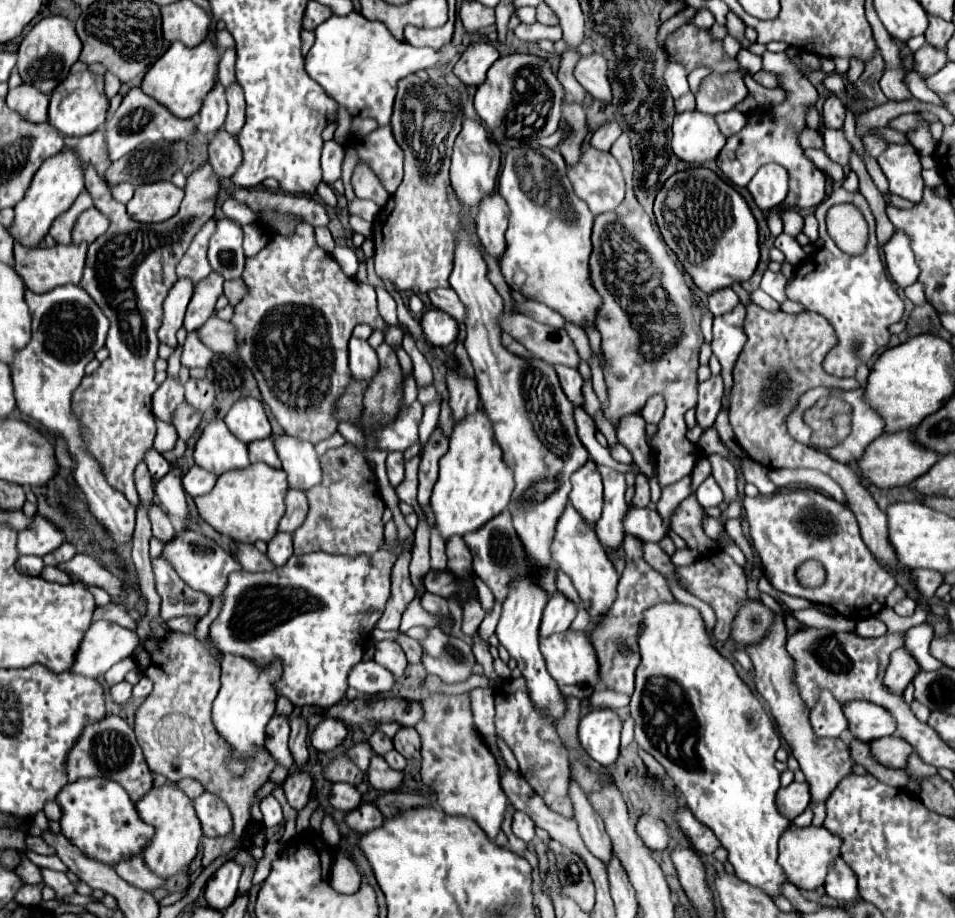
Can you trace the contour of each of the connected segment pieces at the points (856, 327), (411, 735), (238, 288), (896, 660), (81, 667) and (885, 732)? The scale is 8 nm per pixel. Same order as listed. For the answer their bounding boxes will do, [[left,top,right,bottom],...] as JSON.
[[787,188,903,376],[393,728,421,760],[225,280,247,306],[885,648,919,692],[71,620,139,678],[843,700,895,742]]

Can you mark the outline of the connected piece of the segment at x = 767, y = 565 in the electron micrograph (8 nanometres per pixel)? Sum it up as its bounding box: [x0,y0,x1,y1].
[743,488,895,620]

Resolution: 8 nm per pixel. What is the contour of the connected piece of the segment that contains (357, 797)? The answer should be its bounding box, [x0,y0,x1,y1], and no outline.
[329,782,361,812]

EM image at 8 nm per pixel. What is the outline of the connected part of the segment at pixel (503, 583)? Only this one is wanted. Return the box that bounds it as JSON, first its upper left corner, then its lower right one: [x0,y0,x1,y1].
[465,510,535,600]

